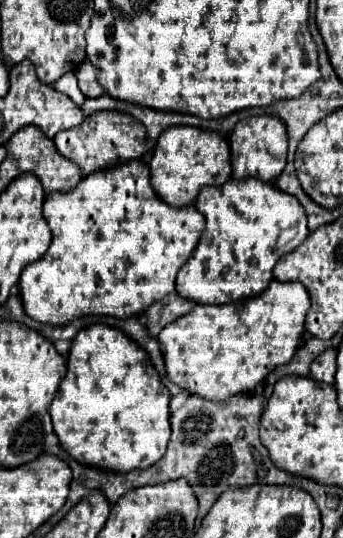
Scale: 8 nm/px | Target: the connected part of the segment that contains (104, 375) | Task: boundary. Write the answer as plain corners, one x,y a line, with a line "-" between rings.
91,324
73,338
67,366
67,376
63,378
57,396
49,406
53,428
59,436
61,446
83,464
95,464
99,468
109,468
117,472
129,472
133,468
147,468
155,464
165,454
171,436
171,394
161,384
161,376
151,364
149,354
119,328

